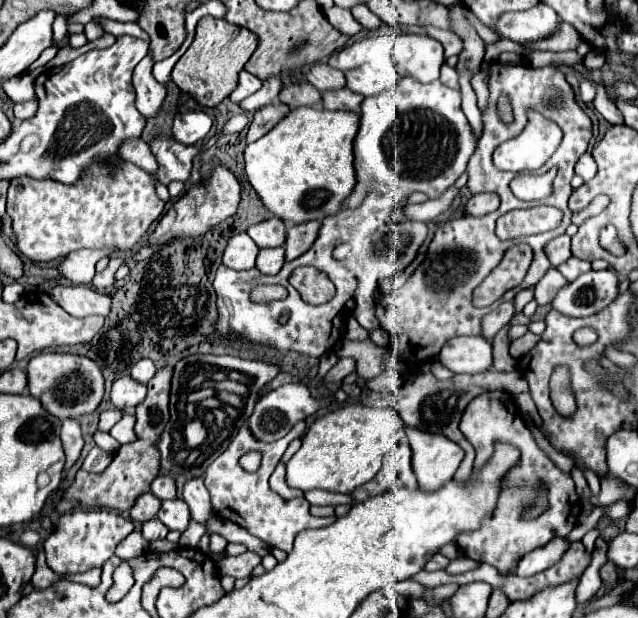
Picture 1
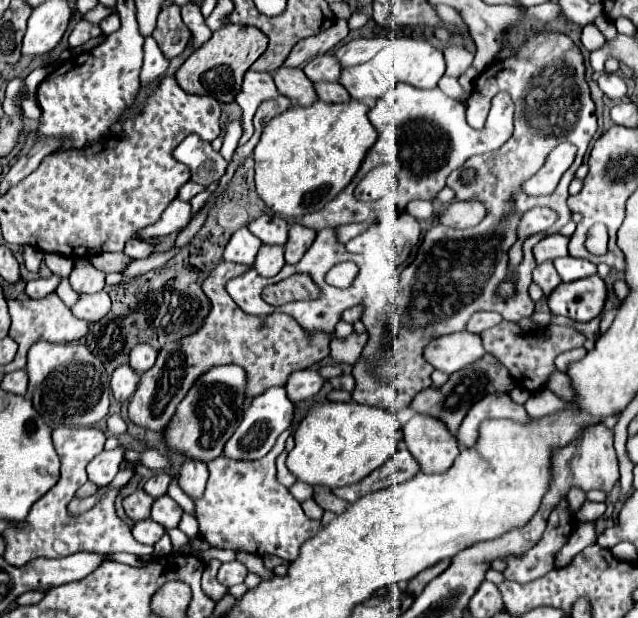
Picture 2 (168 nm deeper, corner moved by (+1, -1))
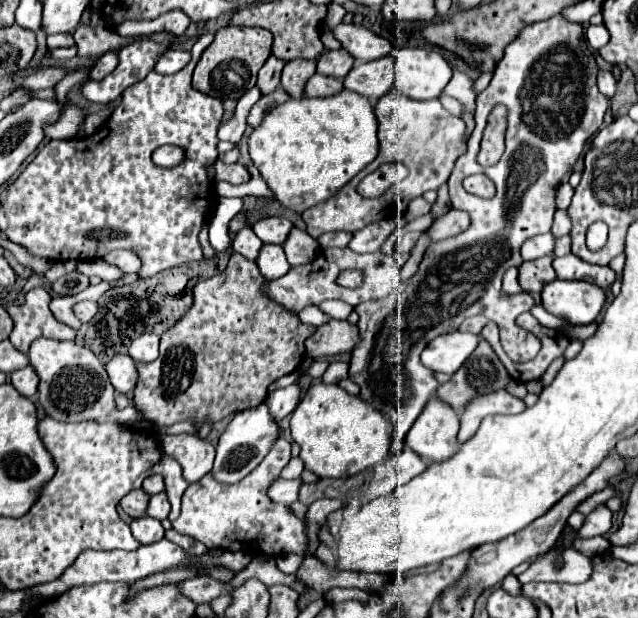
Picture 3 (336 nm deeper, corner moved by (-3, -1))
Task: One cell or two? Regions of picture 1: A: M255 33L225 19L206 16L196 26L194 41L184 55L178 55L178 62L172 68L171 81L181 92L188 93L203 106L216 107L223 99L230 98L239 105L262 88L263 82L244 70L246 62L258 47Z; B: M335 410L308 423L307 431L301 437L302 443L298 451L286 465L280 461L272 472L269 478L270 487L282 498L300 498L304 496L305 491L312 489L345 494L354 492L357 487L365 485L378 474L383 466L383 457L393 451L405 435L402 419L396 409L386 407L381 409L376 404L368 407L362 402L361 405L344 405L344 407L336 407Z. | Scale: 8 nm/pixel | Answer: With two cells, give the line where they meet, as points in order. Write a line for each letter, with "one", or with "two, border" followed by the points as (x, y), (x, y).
A: two, border (243, 69), (238, 74), (237, 84), (229, 97)
B: two, border (285, 465), (285, 482), (289, 486), (299, 488), (303, 492)

